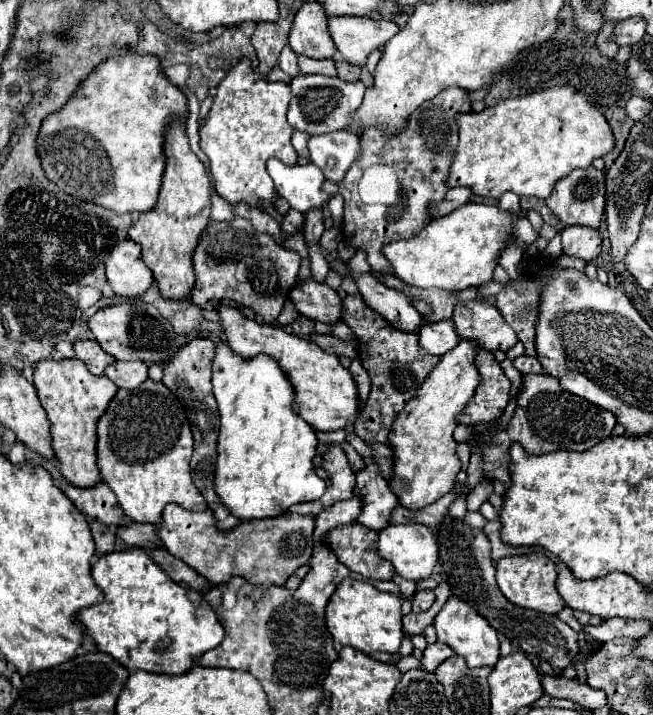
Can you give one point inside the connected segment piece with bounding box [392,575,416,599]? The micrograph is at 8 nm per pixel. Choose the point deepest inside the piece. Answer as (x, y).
(407, 588)

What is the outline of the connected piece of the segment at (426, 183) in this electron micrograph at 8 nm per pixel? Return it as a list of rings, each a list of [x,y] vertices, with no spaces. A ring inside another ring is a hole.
[[[448,87],[438,93],[434,99],[422,103],[408,121],[408,127],[400,135],[384,135],[380,129],[368,129],[360,135],[360,157],[344,175],[344,181],[338,183],[338,193],[344,197],[344,237],[356,249],[364,249],[368,255],[368,263],[372,269],[382,269],[390,273],[390,265],[382,255],[382,247],[386,243],[398,239],[410,239],[420,229],[430,223],[428,205],[432,201],[442,201],[448,187],[444,179],[448,175],[454,149],[456,149],[456,115],[472,111],[472,101],[468,99],[468,91],[460,87]],[[370,165],[390,165],[396,167],[400,177],[398,203],[396,205],[366,205],[358,195],[358,181],[366,167]]]

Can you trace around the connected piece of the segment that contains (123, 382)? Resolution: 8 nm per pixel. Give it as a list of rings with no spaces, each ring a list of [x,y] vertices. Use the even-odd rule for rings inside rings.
[[[114,361],[112,365],[108,365],[104,375],[108,379],[112,379],[116,383],[116,387],[138,389],[140,383],[144,383],[148,379],[148,367],[142,361],[128,361],[128,363]]]

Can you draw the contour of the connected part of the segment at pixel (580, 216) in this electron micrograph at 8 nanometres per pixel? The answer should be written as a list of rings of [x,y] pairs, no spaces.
[[[590,165],[588,169],[574,169],[572,173],[568,173],[568,177],[562,177],[554,185],[552,195],[544,199],[544,203],[552,209],[552,213],[562,221],[564,227],[586,225],[586,227],[598,229],[602,213],[604,213],[604,195],[606,195],[604,173]]]

